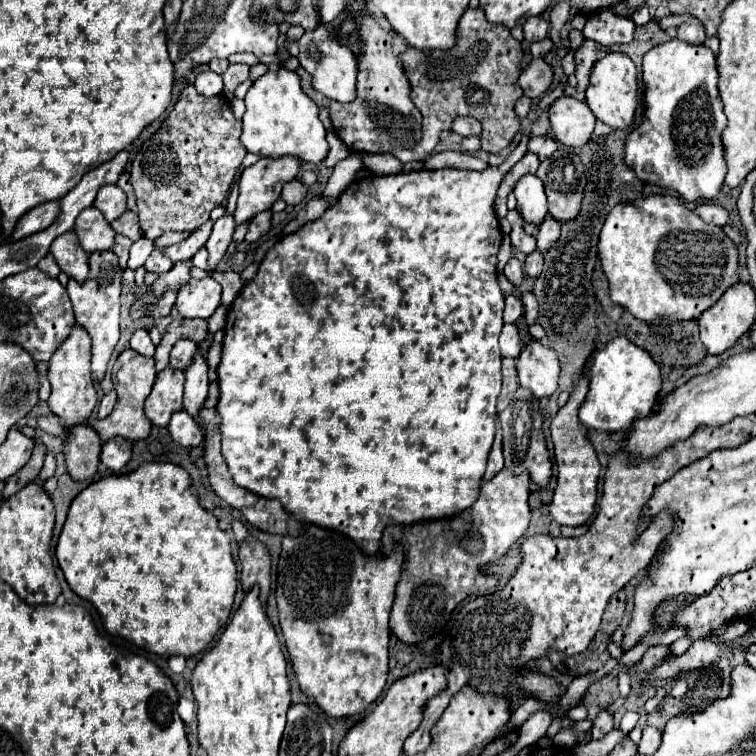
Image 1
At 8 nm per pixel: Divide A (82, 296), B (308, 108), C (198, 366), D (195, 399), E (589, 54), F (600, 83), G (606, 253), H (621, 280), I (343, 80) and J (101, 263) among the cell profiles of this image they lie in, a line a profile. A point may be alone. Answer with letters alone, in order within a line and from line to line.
A J
B
C D
E
F
G H
I

